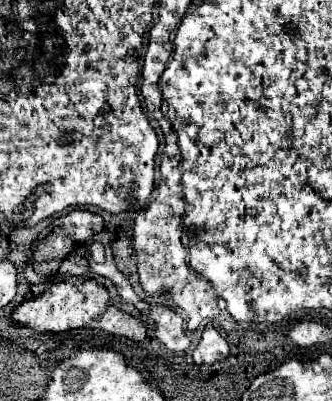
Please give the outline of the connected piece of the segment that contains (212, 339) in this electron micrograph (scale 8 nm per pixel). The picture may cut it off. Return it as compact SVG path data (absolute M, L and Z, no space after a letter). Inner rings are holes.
M207 325L201 335L199 345L193 351L193 361L197 365L203 365L203 363L211 365L211 363L223 361L227 355L229 355L227 341L219 335L219 331L213 325Z

